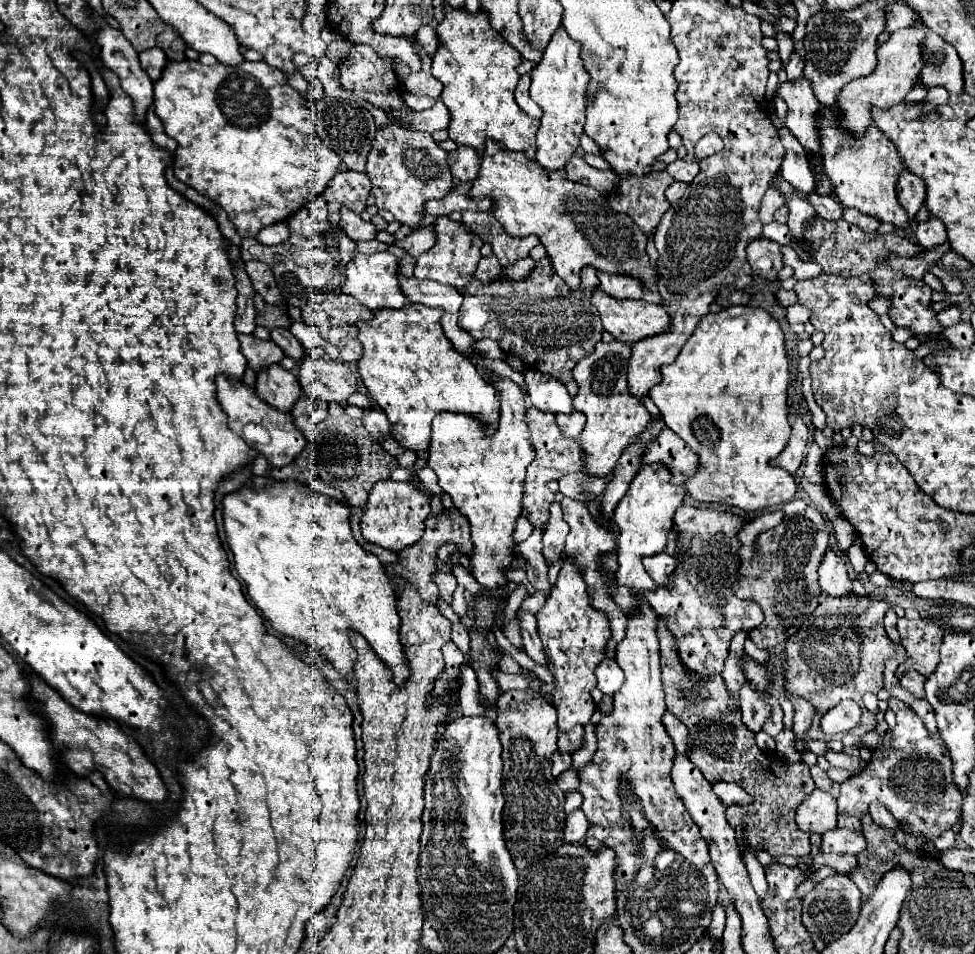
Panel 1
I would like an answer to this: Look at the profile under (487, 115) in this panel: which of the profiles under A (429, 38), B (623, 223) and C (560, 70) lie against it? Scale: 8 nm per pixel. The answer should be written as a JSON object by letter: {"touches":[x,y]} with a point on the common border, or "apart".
{"A":{"touches":[437,39]},"B":{"touches":[506,148]},"C":{"touches":[535,139]}}

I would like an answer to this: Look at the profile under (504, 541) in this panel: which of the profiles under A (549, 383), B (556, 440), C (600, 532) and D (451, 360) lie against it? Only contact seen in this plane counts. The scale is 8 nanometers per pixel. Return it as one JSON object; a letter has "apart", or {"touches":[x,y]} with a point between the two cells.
{"A":{"touches":[528,398]},"B":{"touches":[530,463]},"C":"apart","D":{"touches":[471,414]}}

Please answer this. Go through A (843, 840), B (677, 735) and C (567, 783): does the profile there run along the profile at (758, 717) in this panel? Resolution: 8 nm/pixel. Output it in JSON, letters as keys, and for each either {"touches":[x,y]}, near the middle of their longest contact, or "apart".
{"A":"apart","B":"apart","C":"apart"}

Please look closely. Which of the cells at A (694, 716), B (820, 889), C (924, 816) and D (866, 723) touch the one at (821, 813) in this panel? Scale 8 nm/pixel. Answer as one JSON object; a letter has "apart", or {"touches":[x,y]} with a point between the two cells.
{"A":{"touches":[795,814]},"B":"apart","C":{"touches":[836,805]},"D":"apart"}

